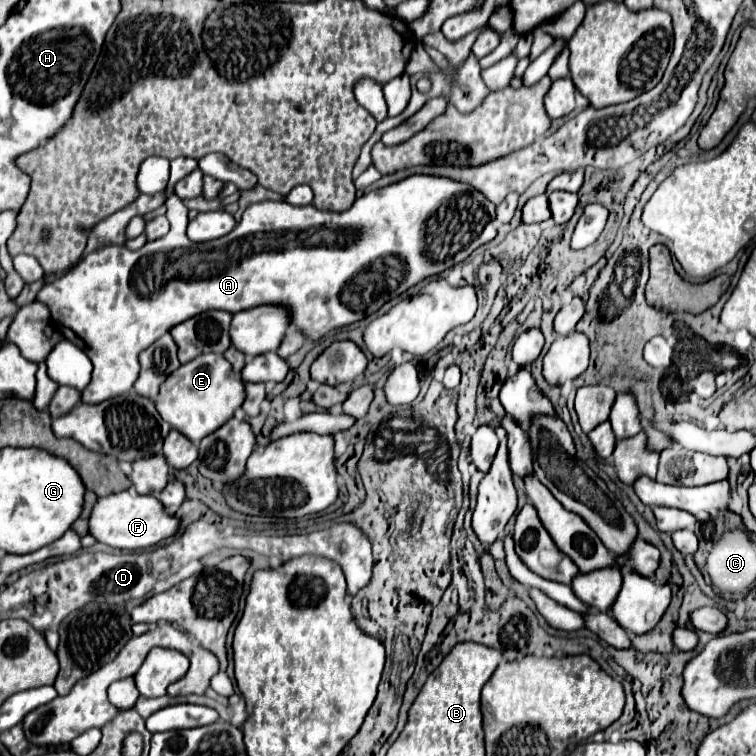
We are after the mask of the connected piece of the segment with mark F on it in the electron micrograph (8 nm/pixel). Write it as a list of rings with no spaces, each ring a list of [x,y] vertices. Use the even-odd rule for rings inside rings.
[[[123,490],[119,494],[111,494],[105,498],[99,498],[91,520],[89,520],[89,532],[103,544],[109,544],[119,550],[143,550],[157,546],[159,542],[171,538],[177,534],[181,526],[181,520],[171,516],[159,498],[155,496],[141,496],[133,490]]]

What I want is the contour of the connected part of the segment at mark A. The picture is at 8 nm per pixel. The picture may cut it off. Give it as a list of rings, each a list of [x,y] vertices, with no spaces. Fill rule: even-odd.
[[[415,174],[385,188],[371,190],[343,212],[319,210],[313,204],[289,206],[285,200],[257,202],[243,212],[241,222],[227,236],[203,244],[191,242],[185,234],[189,210],[181,198],[171,196],[165,206],[171,228],[163,238],[151,240],[139,250],[127,250],[125,246],[95,250],[65,276],[43,286],[37,294],[37,298],[49,306],[53,322],[73,330],[77,338],[85,342],[87,356],[93,358],[93,378],[83,390],[83,402],[87,404],[99,404],[129,392],[139,376],[139,352],[175,324],[205,310],[221,308],[235,314],[259,304],[283,304],[291,310],[291,322],[311,340],[319,340],[333,328],[375,314],[391,298],[463,262],[473,250],[497,236],[495,204],[469,184],[425,174]],[[159,254],[169,254],[165,264],[159,262]],[[169,268],[173,268],[175,274],[171,280]]]

